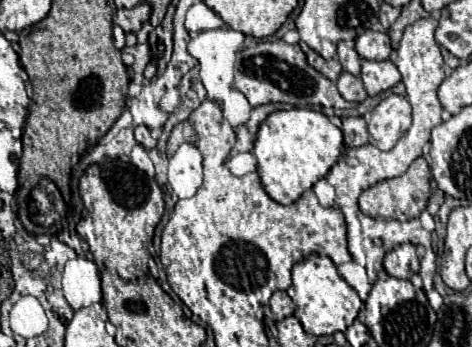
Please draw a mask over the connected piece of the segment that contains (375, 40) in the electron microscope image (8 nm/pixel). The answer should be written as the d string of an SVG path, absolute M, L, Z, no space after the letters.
M368 29L356 39L356 51L362 59L384 61L390 57L390 51L392 51L390 37L388 37L388 33Z

